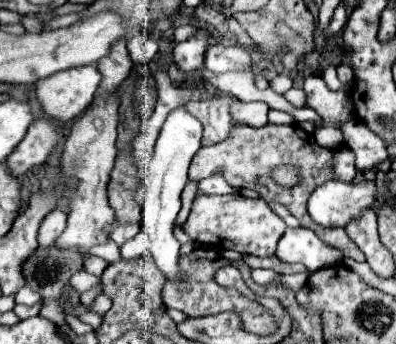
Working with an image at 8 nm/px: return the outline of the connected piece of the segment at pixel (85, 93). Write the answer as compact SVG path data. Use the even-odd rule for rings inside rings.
M83 65L41 79L35 87L37 99L49 117L71 121L93 103L99 85L99 69L95 65Z

